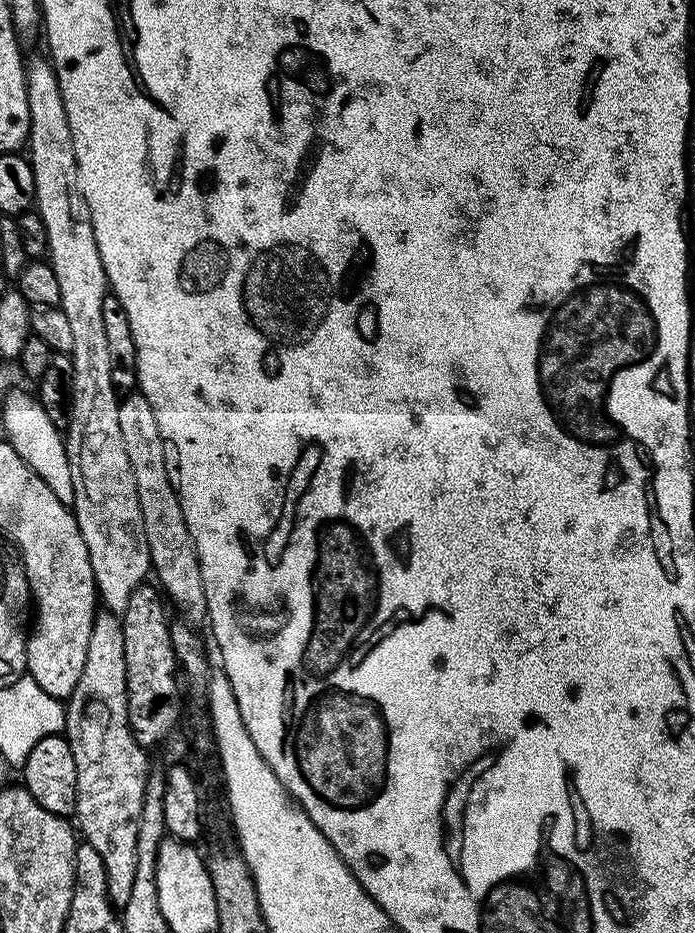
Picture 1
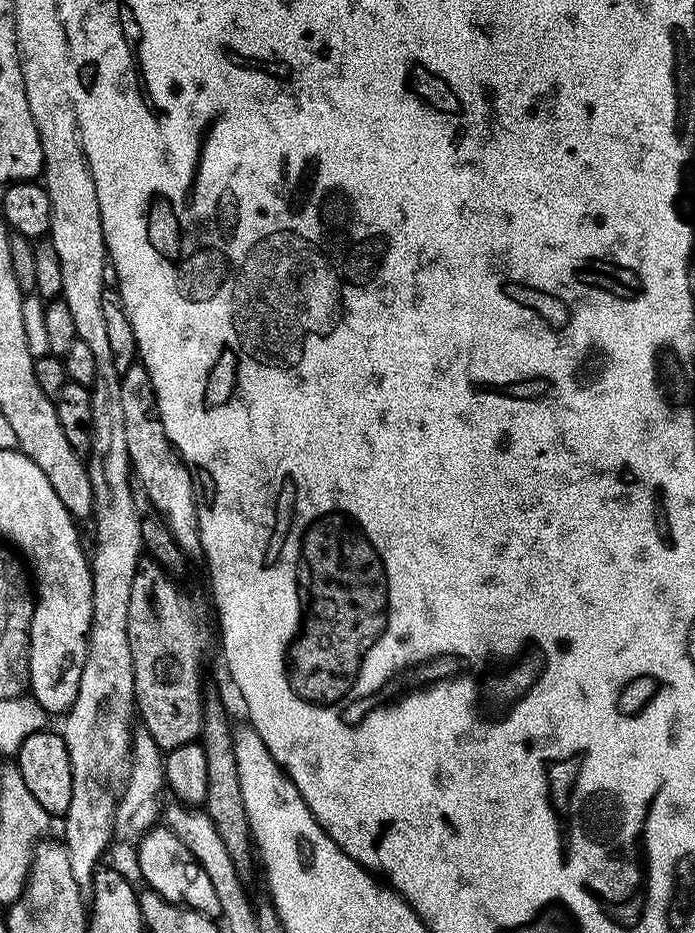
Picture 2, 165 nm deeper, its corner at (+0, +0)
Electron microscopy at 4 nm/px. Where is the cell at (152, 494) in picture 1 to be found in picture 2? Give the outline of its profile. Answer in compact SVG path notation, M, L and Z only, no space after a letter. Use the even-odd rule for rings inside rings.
M137 362L130 366L120 377L122 386L122 415L126 422L126 450L128 451L128 461L132 463L132 474L137 485L144 487L144 496L153 504L151 506L160 516L163 517L166 526L169 527L170 534L173 535L174 542L177 543L185 557L203 557L202 538L200 537L200 527L198 526L198 488L194 483L194 473L183 460L180 453L173 448L168 441L166 430L162 426L159 416L156 414L156 395L154 386L150 382L150 374L144 369L143 364Z

